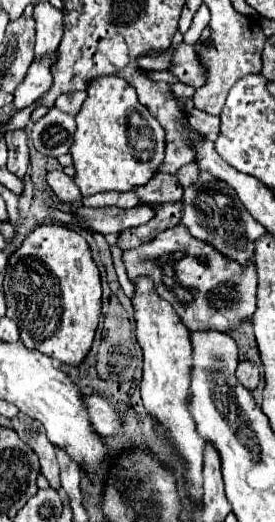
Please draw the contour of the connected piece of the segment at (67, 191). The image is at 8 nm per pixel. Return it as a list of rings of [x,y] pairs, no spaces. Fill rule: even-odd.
[[[49,171],[47,173],[47,183],[49,187],[53,189],[53,193],[65,201],[65,203],[71,203],[71,201],[79,201],[81,199],[81,191],[79,187],[75,185],[73,177],[65,175],[63,171]]]

